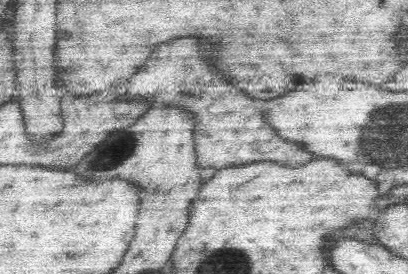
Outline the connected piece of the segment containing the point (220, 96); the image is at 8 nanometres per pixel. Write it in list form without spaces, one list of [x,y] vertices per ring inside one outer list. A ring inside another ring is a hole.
[[[171,40],[167,44],[159,44],[147,56],[145,64],[131,76],[129,88],[121,94],[121,100],[147,102],[151,106],[177,106],[181,110],[189,110],[195,120],[193,138],[199,168],[241,166],[259,160],[277,162],[281,166],[299,164],[289,160],[305,162],[305,154],[293,154],[303,152],[299,146],[275,138],[275,132],[267,128],[251,98],[247,98],[241,90],[225,84],[217,74],[213,78],[213,70],[205,66],[199,50],[201,48],[197,48],[195,40]],[[213,102],[223,102],[223,106],[213,106]]]

